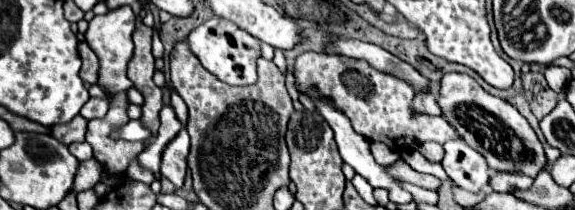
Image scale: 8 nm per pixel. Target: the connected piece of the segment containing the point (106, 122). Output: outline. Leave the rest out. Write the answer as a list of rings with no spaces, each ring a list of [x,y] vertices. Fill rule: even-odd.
[[[114,94],[114,104],[110,106],[108,114],[100,120],[88,122],[86,142],[94,148],[94,158],[100,162],[102,170],[110,176],[124,176],[128,164],[138,158],[144,150],[144,142],[128,142],[122,138],[112,138],[112,132],[122,128],[130,118],[126,114],[126,94]]]

